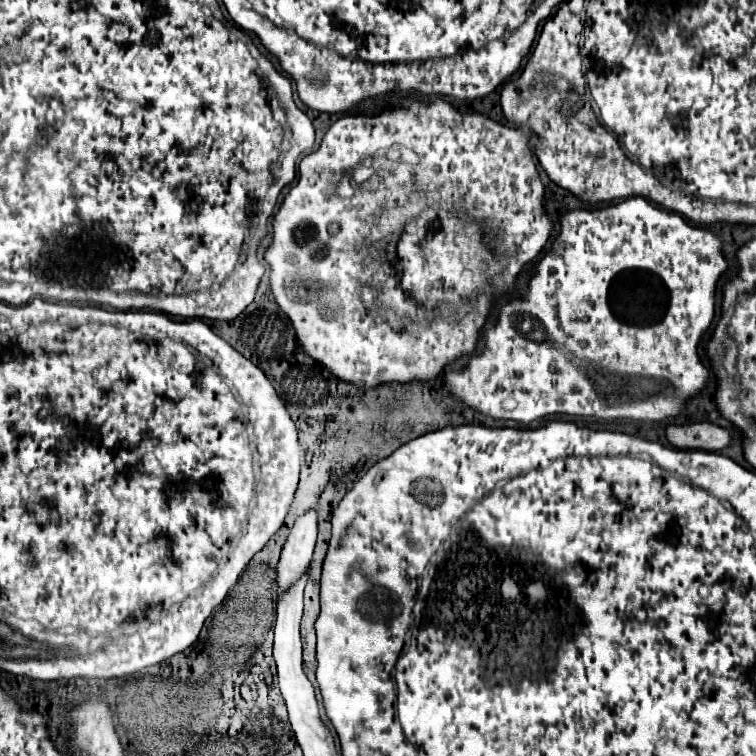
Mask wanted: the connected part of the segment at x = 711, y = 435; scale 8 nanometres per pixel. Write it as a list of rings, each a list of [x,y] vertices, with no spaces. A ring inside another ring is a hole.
[[[697,422],[689,426],[667,426],[667,440],[681,450],[713,450],[721,452],[735,440],[735,434],[711,422]]]

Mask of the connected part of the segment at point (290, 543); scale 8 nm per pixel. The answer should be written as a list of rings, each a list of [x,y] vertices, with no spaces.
[[[311,508],[295,520],[291,534],[283,546],[281,560],[277,564],[279,590],[293,584],[299,574],[309,566],[311,554],[317,542],[317,510]]]

